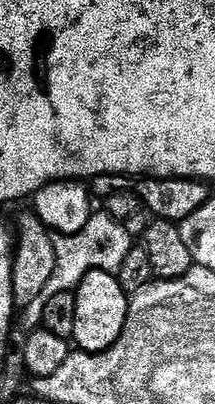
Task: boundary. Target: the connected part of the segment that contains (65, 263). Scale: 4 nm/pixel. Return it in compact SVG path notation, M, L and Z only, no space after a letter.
M109 213L101 214L91 214L88 225L84 225L84 229L80 233L69 236L63 242L66 243L63 247L61 244L58 267L52 273L48 285L44 285L42 292L31 303L25 304L24 310L26 312L23 315L21 312L21 322L23 319L28 325L27 328L38 329L42 327L44 305L48 305L48 297L56 297L56 293L74 291L82 282L82 278L90 271L113 271L117 273L120 265L124 265L124 257L128 257L132 246L132 236L126 231L125 222L115 219Z

